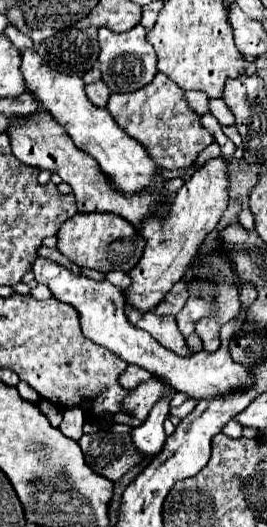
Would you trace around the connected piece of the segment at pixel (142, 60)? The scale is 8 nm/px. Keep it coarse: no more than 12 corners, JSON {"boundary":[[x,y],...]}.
{"boundary":[[143,25],[99,29],[99,63],[111,93],[137,91],[157,75]]}

